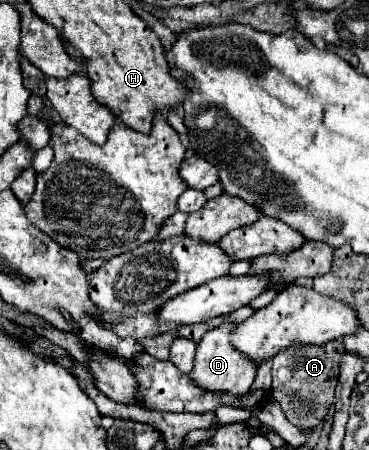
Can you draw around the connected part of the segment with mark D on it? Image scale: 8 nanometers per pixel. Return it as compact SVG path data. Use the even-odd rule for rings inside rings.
M221 324L219 328L207 332L203 340L197 344L197 356L195 356L195 366L193 372L189 372L189 378L203 390L217 392L217 394L231 394L231 396L243 396L249 392L257 368L249 358L239 354L231 346L231 330L235 324Z

